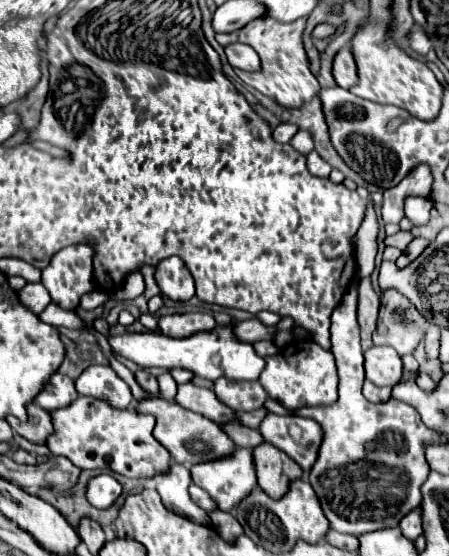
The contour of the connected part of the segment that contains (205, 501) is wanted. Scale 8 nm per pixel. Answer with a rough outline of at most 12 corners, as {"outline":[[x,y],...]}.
{"outline":[[192,485],[192,501],[204,511],[216,509],[214,501],[198,487]]}

